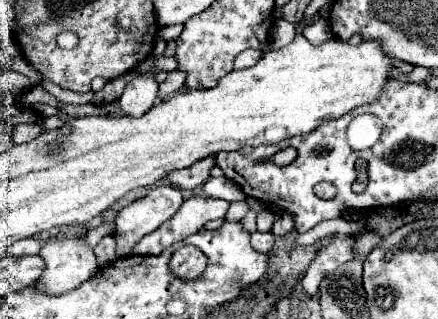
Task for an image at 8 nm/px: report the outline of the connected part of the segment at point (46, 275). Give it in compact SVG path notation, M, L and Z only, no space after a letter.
M78 238L46 242L40 258L44 260L44 272L36 280L36 288L48 296L72 292L98 272L94 252Z

